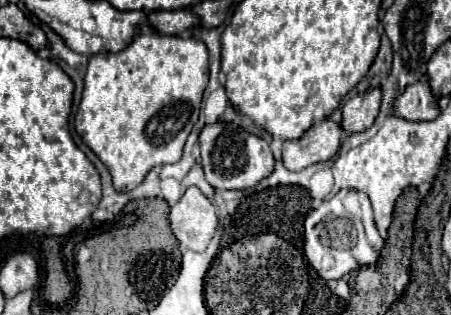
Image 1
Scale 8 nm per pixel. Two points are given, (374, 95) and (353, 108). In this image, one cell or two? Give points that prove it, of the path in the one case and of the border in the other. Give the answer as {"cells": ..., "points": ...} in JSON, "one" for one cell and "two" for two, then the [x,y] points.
{"cells":"one","points":[[358,114]]}

